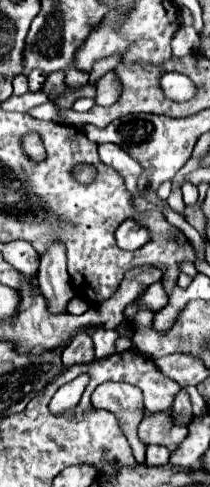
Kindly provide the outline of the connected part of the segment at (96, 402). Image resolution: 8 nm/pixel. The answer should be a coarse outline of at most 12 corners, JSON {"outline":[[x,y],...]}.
{"outline":[[105,382],[91,402],[117,414],[137,462],[147,444],[137,434],[145,416],[141,390]]}

